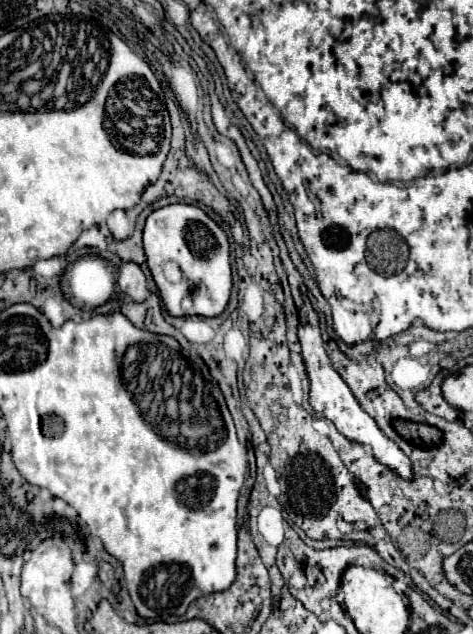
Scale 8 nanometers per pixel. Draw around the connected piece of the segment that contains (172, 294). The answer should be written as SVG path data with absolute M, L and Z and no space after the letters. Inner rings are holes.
M175 203L153 211L143 231L147 265L161 299L173 317L217 317L225 311L232 290L229 243L223 229L196 205ZM191 283L195 291L191 291Z

